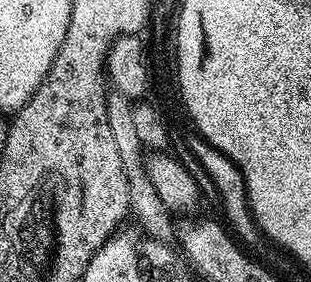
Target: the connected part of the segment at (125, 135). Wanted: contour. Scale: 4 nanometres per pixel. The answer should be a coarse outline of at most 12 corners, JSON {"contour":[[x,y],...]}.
{"contour":[[107,95],[109,132],[125,168],[129,214],[149,238],[167,240],[165,208],[133,125],[135,106]]}

